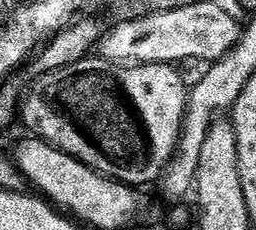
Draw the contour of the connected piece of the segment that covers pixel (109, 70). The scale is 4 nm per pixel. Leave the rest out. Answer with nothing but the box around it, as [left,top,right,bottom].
[19,59,187,187]

